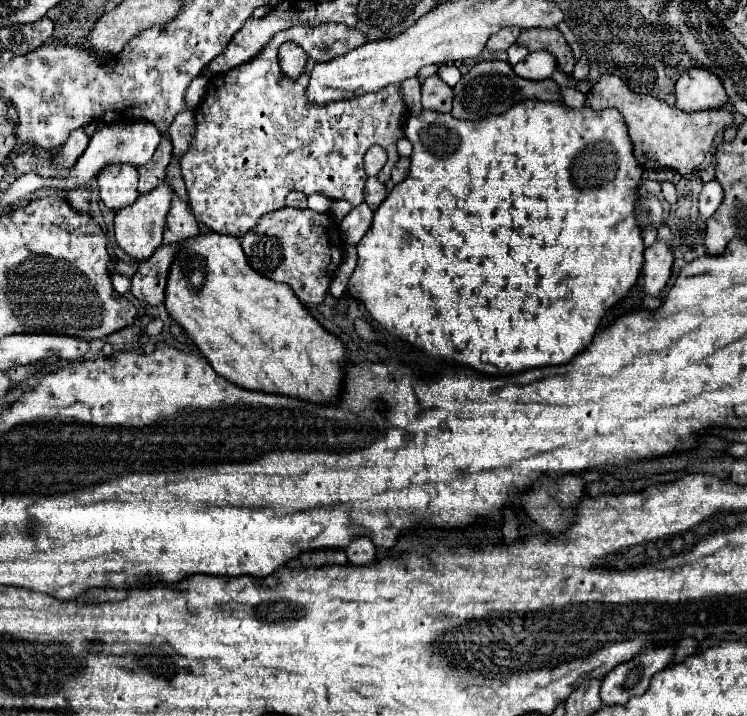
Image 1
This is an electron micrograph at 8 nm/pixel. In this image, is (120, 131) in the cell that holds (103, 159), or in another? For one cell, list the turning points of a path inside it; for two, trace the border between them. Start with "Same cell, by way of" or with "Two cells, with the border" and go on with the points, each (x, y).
Same cell, by way of (108, 145)

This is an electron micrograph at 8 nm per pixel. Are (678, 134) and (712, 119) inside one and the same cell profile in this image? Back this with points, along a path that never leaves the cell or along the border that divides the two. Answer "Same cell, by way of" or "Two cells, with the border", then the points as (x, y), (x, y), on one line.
Same cell, by way of (712, 128)

